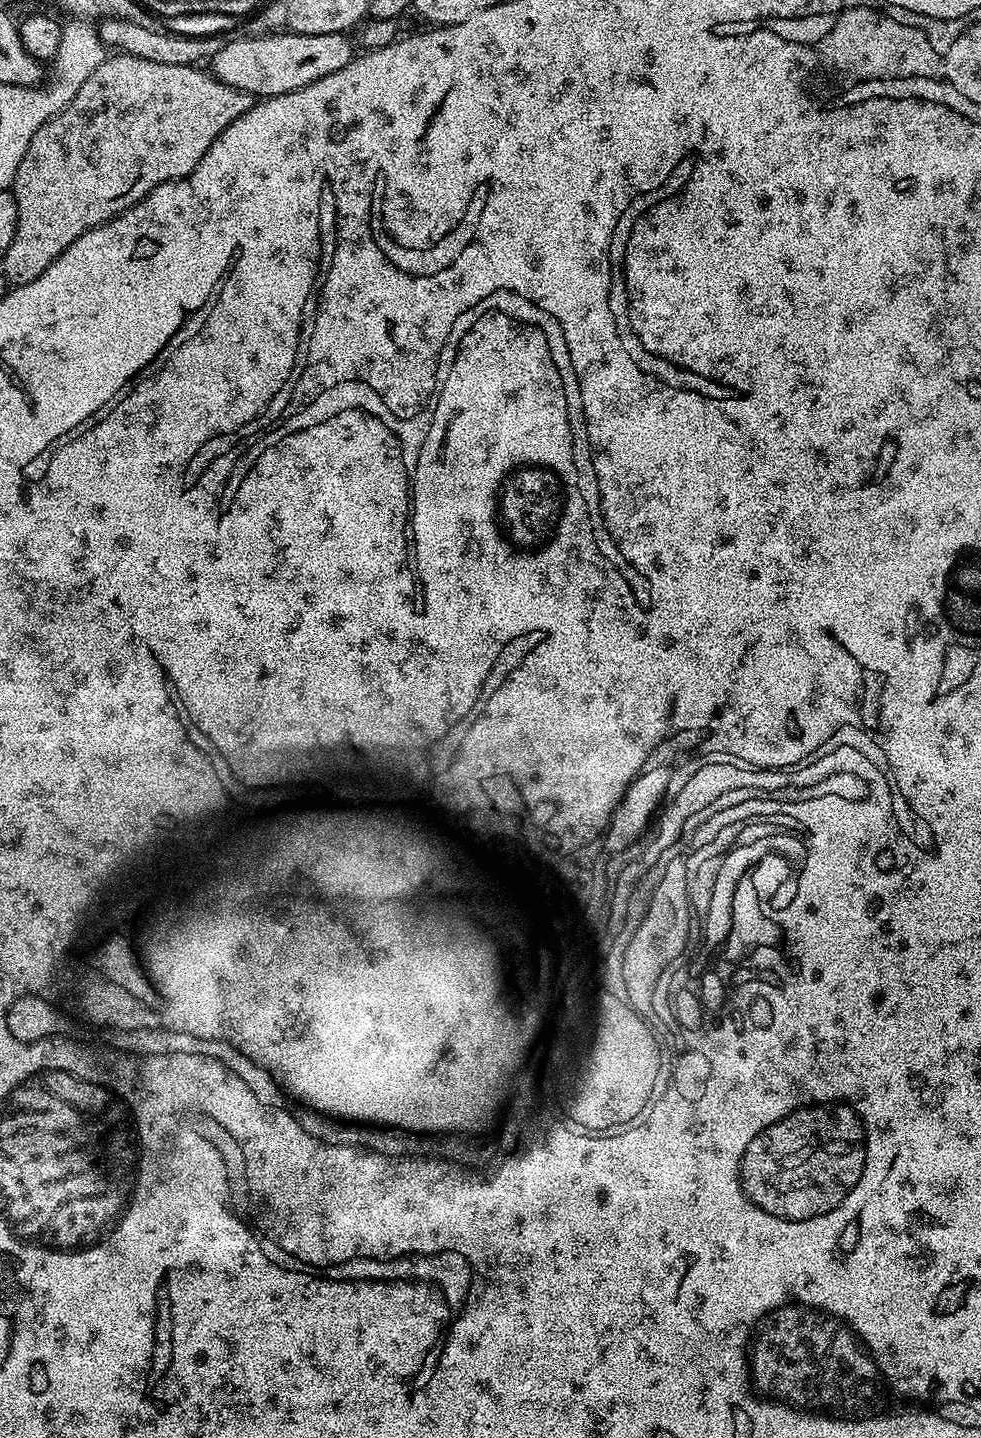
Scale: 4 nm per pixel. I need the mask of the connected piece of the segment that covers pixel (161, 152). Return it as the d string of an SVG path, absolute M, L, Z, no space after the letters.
M109 55L82 82L82 90L71 102L30 138L10 189L18 202L18 230L14 230L14 242L2 258L2 275L9 285L34 282L70 242L133 208L159 184L187 178L202 162L214 138L252 109L254 100L247 92L202 69L194 64L166 66L137 56Z

